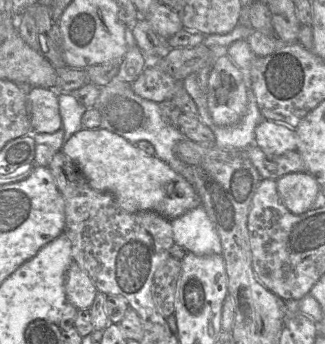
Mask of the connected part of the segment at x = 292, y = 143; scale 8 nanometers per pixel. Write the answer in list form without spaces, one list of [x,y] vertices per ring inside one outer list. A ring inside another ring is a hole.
[[[262,119],[255,128],[254,144],[269,155],[281,155],[287,151],[297,150],[296,128]]]

